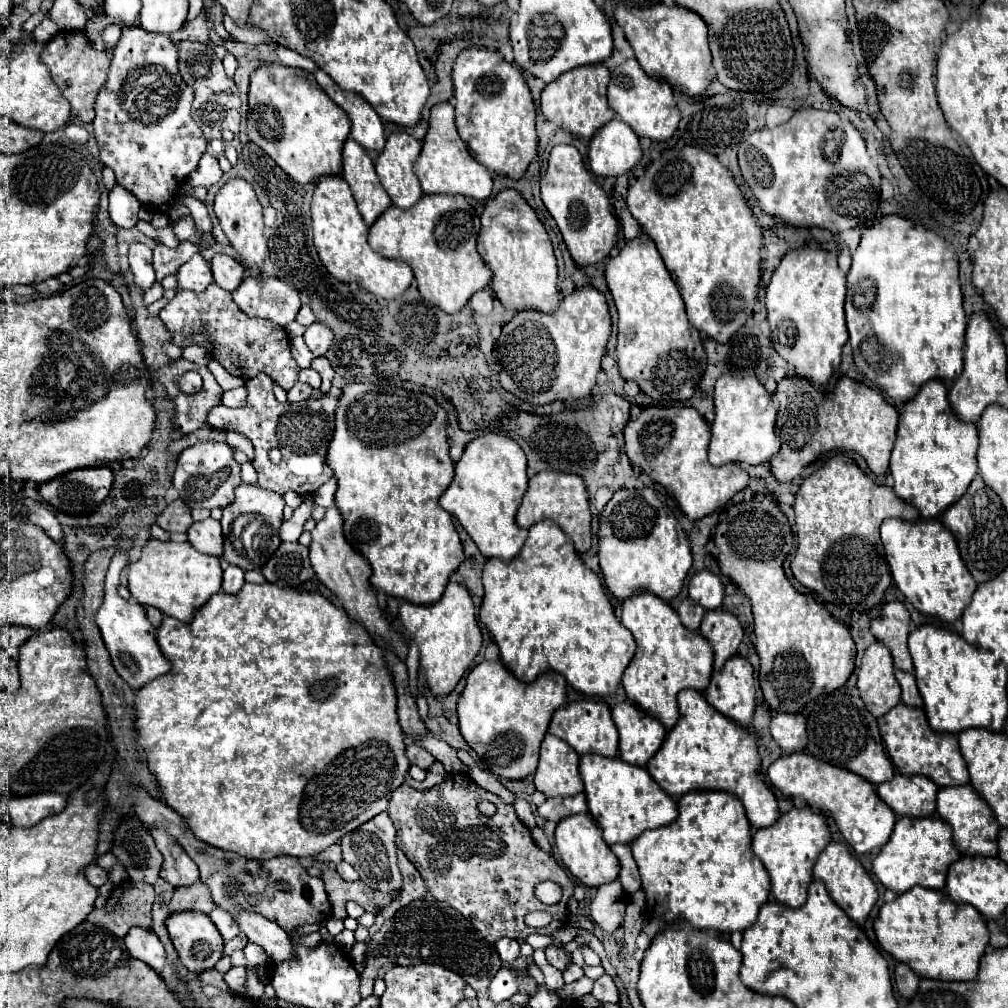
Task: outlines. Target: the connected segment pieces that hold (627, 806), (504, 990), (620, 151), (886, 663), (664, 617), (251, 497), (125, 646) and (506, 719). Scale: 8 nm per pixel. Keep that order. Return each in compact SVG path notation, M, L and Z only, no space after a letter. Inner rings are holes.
M587 753L579 763L581 777L585 781L585 795L589 813L603 829L607 845L631 843L647 829L657 829L673 823L677 817L677 801L667 795L651 779L645 767L631 767L619 757L603 757L597 753Z
M503 967L503 969L493 977L493 981L491 981L491 985L489 985L489 991L487 991L491 1001L501 1003L501 1001L505 1001L505 999L511 999L511 997L519 991L519 979L517 979L515 971L517 971L517 969L505 969L505 967Z
M615 117L593 135L587 155L595 175L623 175L631 171L641 159L639 137L627 123Z
M873 643L863 653L857 687L871 715L881 717L901 701L901 687L895 679L893 657L883 643Z
M651 591L633 595L621 603L621 623L633 633L637 643L635 657L623 673L625 693L639 709L671 729L679 719L677 693L681 689L705 691L709 685L713 671L711 643L699 631L687 631L677 611L667 601L651 595Z
M239 485L235 489L235 501L223 509L223 537L225 537L225 553L223 561L241 567L243 571L261 569L267 559L277 551L281 539L279 539L279 527L283 523L283 495L265 491L257 485Z
M119 549L109 565L105 576L105 601L97 613L97 625L101 629L105 647L111 653L115 671L119 671L119 675L133 689L141 689L143 685L157 679L159 675L165 675L165 671L171 669L171 663L161 655L155 637L155 627L149 623L145 609L139 609L137 603L131 603L117 595L117 586L120 584L121 572L127 565L127 557L129 557L129 549Z
M501 659L481 661L467 675L467 685L457 703L461 735L471 745L471 749L479 755L479 759L485 763L487 771L491 771L499 777L507 777L507 779L523 779L537 769L539 745L549 729L549 721L551 721L555 709L565 705L565 701L567 701L565 695L567 695L567 681L557 671L545 671L535 681L523 683L515 675L511 675L507 671L507 667L503 667Z

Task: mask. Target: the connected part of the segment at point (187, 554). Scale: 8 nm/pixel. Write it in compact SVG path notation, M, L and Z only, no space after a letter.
M149 539L143 547L139 561L127 567L131 595L143 607L157 607L167 617L175 617L183 623L191 623L195 611L221 589L222 574L223 569L217 557L195 551L191 543L163 543L157 539Z

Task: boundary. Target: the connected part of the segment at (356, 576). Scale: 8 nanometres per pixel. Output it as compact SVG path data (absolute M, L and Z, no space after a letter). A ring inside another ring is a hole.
M333 505L327 509L327 515L323 521L317 523L317 527L311 531L311 545L309 545L309 555L311 555L311 565L317 573L317 577L321 579L321 583L325 587L329 587L343 603L345 611L349 613L349 617L359 623L361 627L365 627L365 631L369 631L371 639L375 641L375 645L383 647L385 651L395 651L395 655L399 655L399 659L407 659L407 643L401 639L401 635L389 625L389 621L385 619L385 611L379 609L377 605L377 597L369 585L369 577L371 577L371 565L367 563L367 559L363 555L359 555L349 541L345 539L343 533L343 517L339 513L339 509Z

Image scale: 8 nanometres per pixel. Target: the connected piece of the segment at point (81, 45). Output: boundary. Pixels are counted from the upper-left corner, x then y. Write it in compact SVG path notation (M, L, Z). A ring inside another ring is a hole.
M61 31L55 39L51 39L41 53L43 63L49 67L53 81L61 89L63 97L71 103L73 115L79 117L83 123L91 123L95 119L95 95L99 87L107 81L107 67L109 67L109 53L95 51L91 41L85 33L79 31Z

